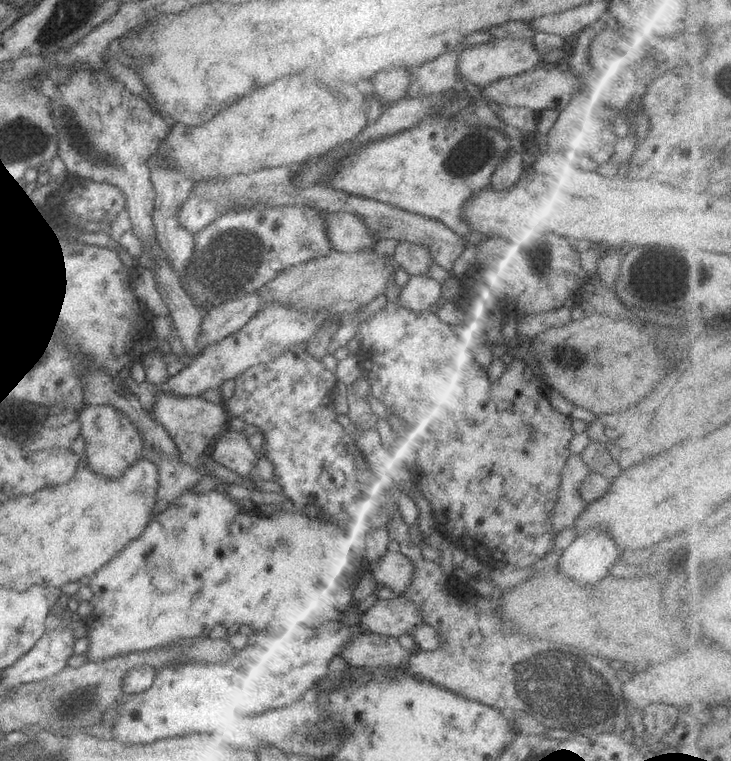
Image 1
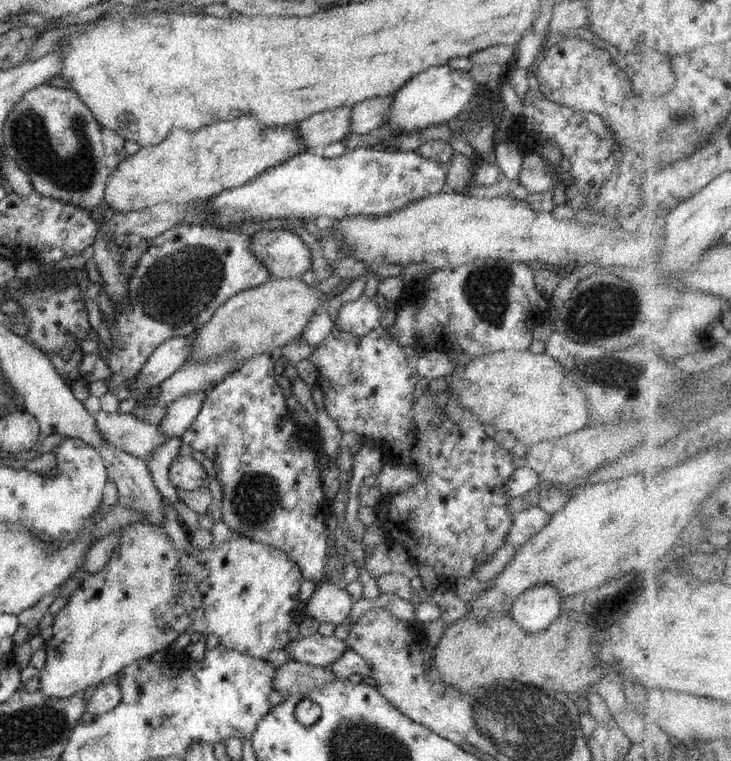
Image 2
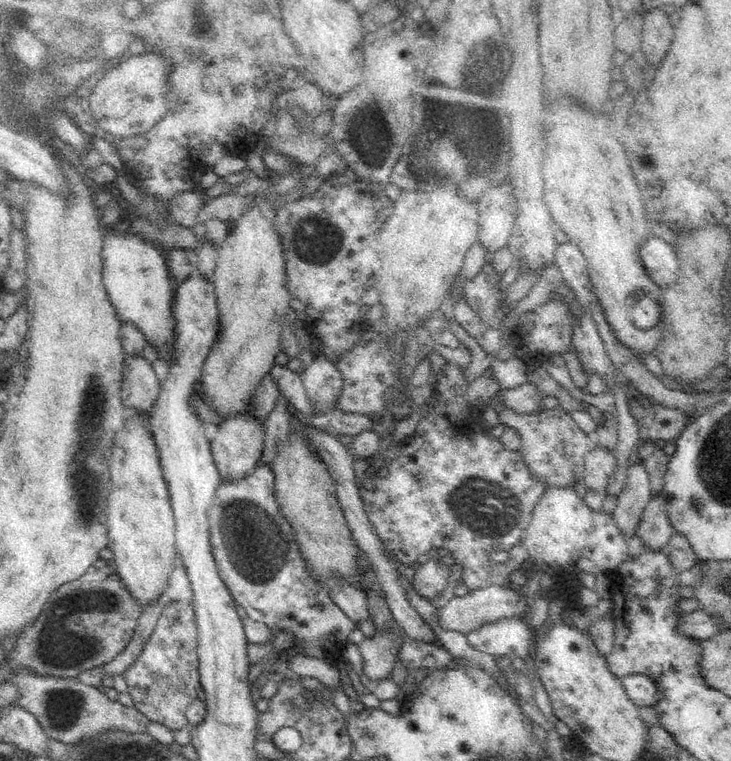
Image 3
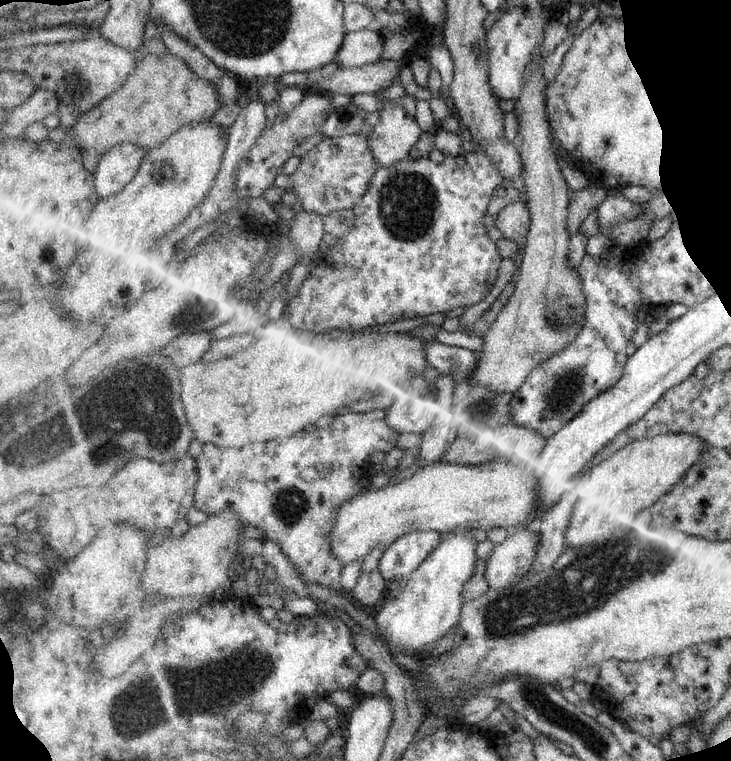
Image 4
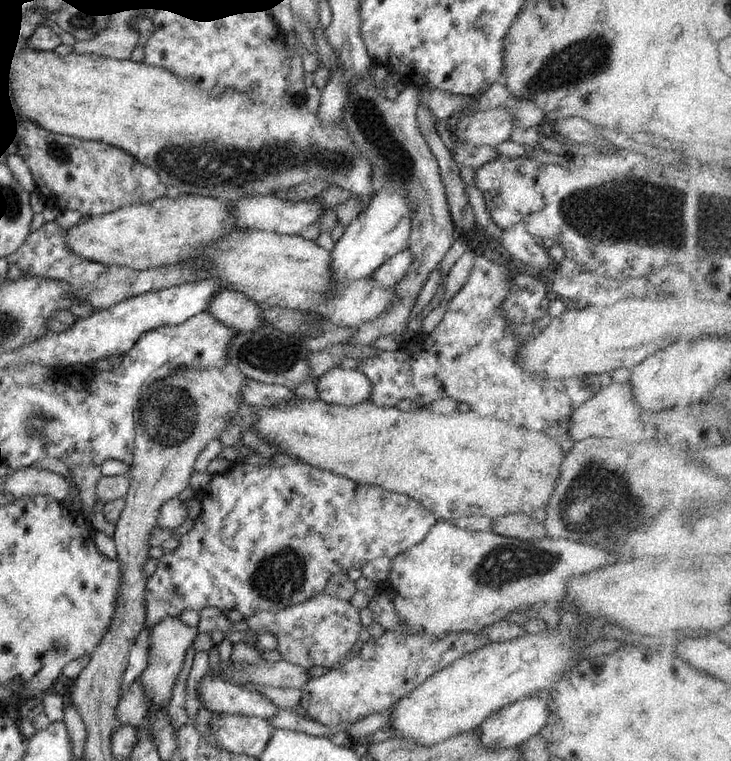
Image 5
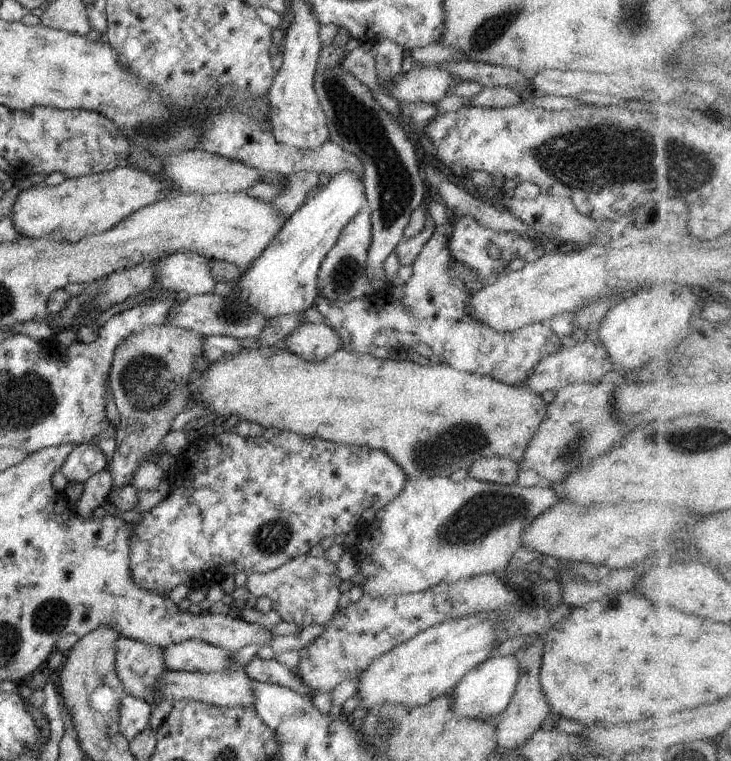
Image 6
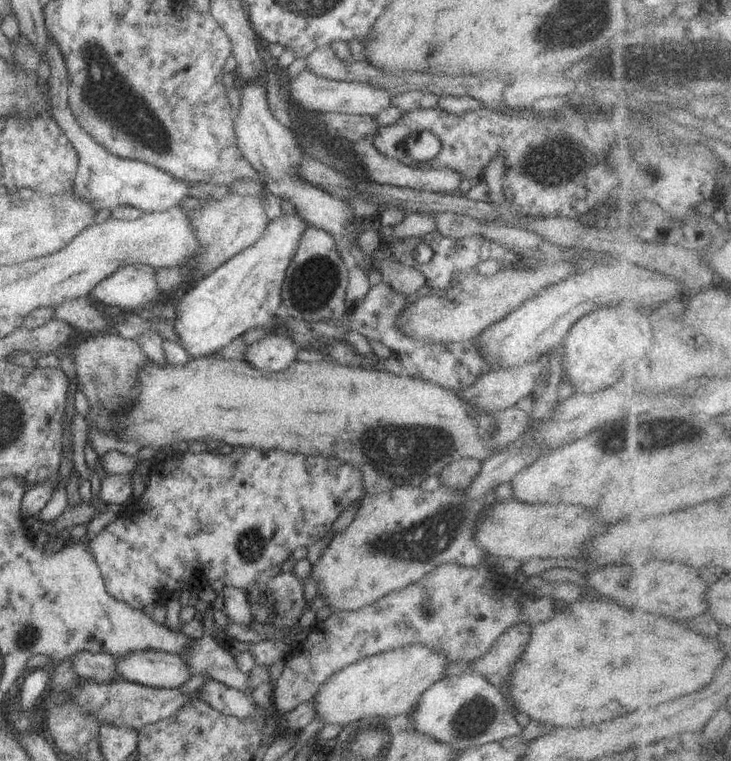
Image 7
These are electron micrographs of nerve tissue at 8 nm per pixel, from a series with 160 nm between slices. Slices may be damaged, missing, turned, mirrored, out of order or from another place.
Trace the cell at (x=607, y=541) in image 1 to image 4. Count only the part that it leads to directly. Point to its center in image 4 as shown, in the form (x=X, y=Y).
(x=114, y=168)

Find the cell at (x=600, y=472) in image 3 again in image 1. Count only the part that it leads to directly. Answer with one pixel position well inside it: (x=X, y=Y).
(x=395, y=571)

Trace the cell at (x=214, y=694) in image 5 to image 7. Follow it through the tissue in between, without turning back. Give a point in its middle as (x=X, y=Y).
(x=156, y=669)

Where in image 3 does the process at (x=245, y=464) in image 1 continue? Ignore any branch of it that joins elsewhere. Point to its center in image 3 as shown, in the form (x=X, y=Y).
(x=429, y=579)

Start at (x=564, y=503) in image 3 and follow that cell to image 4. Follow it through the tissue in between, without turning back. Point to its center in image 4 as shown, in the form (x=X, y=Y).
(x=392, y=136)

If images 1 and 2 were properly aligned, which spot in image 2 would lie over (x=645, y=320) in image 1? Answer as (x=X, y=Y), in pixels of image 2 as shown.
(x=600, y=350)

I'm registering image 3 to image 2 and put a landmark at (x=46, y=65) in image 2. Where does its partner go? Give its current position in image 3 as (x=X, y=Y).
(x=9, y=616)

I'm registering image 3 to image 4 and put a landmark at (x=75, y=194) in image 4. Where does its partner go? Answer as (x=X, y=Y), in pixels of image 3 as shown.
(x=672, y=227)

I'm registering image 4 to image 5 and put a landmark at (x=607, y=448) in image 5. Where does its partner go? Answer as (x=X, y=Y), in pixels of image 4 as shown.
(x=156, y=448)

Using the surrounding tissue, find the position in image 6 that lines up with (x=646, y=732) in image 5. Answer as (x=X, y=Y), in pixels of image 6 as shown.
(x=645, y=669)

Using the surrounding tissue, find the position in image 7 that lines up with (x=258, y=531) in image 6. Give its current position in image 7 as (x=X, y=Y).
(x=233, y=542)

